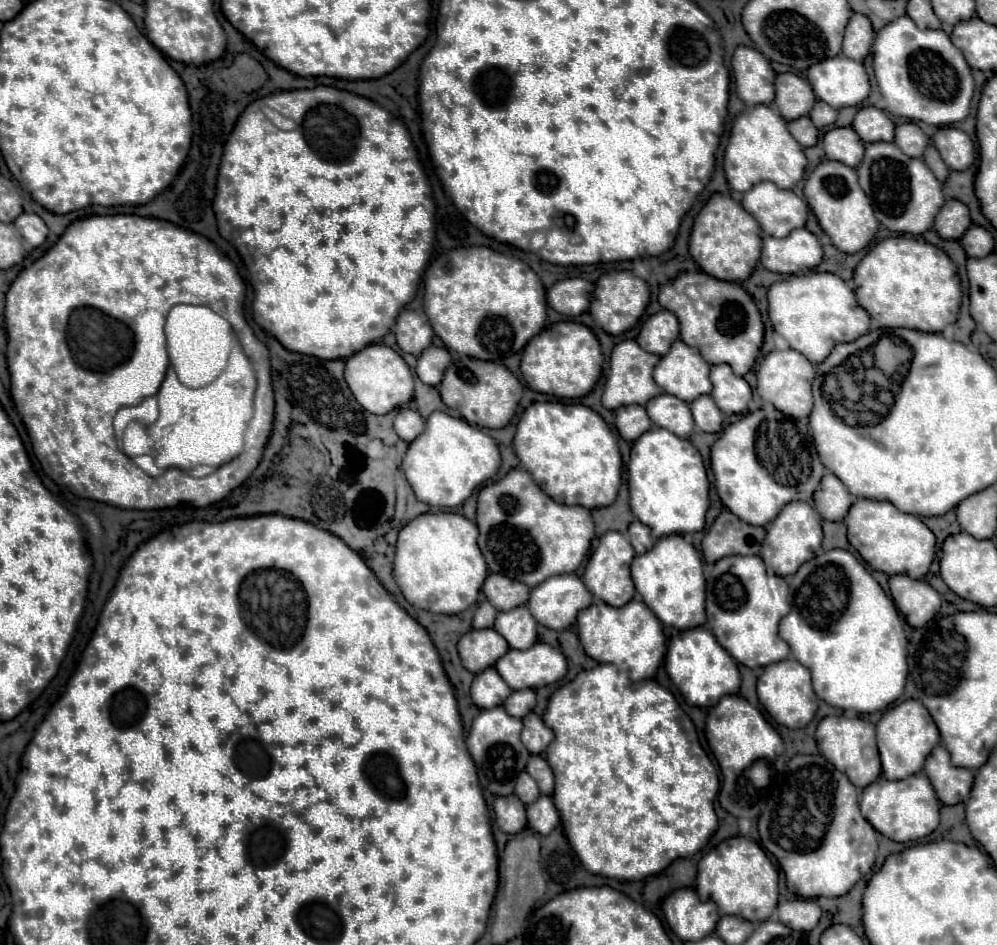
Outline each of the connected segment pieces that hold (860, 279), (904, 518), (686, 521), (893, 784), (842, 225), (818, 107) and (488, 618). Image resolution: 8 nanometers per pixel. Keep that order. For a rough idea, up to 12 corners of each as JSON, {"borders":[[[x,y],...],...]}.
{"borders":[[[898,235],[854,271],[882,327],[940,333],[962,289],[942,249]],[[858,499],[844,523],[872,569],[920,579],[936,537],[890,501]],[[652,427],[628,461],[632,513],[654,539],[706,523],[698,449]],[[928,777],[876,779],[862,815],[892,841],[938,827],[940,801]],[[824,159],[804,197],[842,253],[872,241],[878,221],[856,171]],[[816,101],[810,119],[818,129],[834,125],[838,111]],[[482,601],[474,613],[472,627],[486,629],[494,625],[496,609]]]}

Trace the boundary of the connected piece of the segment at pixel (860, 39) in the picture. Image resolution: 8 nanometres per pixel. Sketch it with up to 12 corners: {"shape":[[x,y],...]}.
{"shape":[[854,13],[846,25],[842,53],[862,61],[874,29],[866,15]]}

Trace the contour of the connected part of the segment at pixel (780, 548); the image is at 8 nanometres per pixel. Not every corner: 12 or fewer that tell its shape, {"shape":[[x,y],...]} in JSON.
{"shape":[[792,501],[766,525],[762,559],[788,577],[822,545],[822,517]]}

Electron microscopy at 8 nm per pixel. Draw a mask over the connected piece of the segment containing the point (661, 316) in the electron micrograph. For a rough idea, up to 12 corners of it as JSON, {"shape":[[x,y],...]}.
{"shape":[[658,311],[644,321],[636,341],[666,355],[678,339],[678,319]]}

